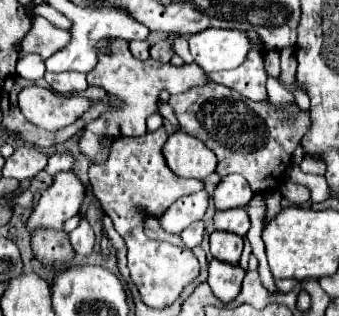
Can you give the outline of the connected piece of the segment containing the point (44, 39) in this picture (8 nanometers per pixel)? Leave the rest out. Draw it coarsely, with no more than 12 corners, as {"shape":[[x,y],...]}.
{"shape":[[36,17],[20,55],[48,59],[72,39],[70,31]]}

